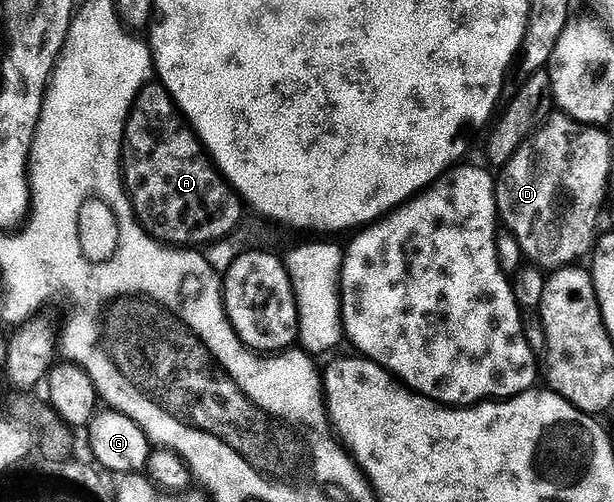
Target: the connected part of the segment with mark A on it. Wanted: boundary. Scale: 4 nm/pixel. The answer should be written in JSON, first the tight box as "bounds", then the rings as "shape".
{"bounds":[122,83,242,247],"shape":[[[160,83],[143,85],[130,108],[122,146],[122,179],[139,225],[155,241],[167,246],[186,247],[191,244],[189,241],[210,241],[232,232],[242,219],[242,198],[218,170],[198,134],[182,116],[170,92]]]}

